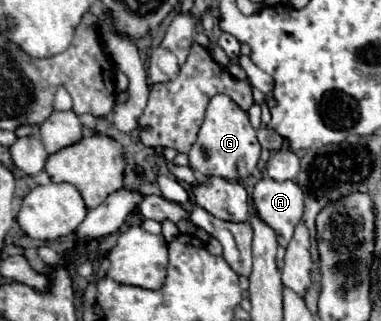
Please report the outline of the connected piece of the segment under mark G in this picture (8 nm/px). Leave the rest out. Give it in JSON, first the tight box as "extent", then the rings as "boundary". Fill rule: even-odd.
{"extent":[188,94,260,180],"boundary":[[[216,94],[206,110],[198,138],[188,152],[190,166],[202,176],[222,176],[226,180],[244,180],[252,174],[260,158],[257,131],[248,122],[248,114],[226,94]]]}

